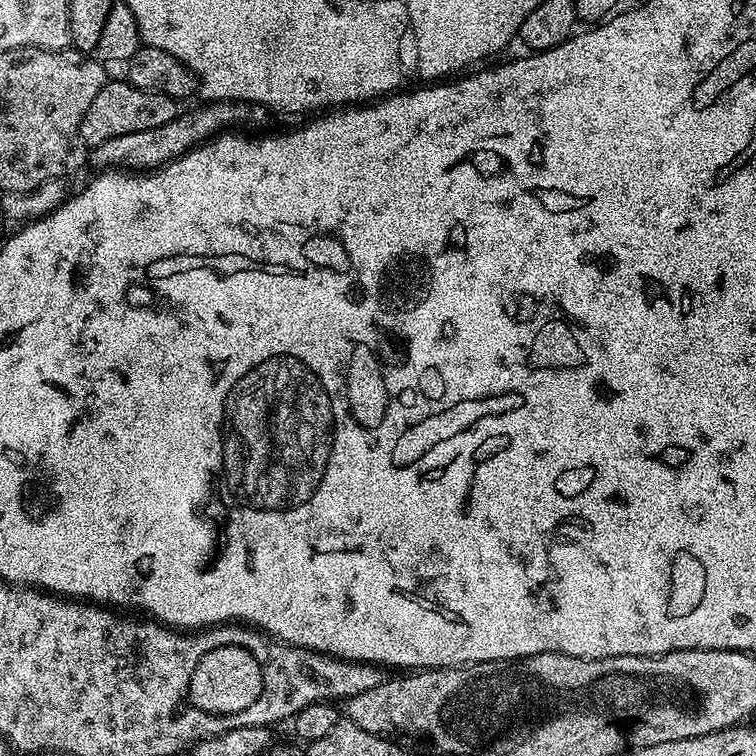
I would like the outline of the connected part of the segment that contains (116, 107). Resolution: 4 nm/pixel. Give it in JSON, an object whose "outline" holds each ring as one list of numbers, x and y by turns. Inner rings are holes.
{"outline":[[109,79,98,90,94,102,90,102,90,110,82,118,80,139,85,145,95,146,121,137,122,134,138,134,138,130,154,130,158,126,166,126,178,115,177,101,166,94,158,94,150,90,138,90,138,86,128,83,127,79]]}

